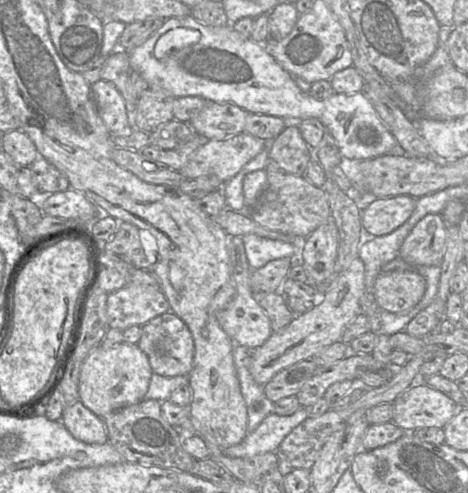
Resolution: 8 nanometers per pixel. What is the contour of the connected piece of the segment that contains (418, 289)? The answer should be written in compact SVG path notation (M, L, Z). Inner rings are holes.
M410 271L381 273L374 284L376 303L390 313L403 313L414 308L424 292L424 278Z

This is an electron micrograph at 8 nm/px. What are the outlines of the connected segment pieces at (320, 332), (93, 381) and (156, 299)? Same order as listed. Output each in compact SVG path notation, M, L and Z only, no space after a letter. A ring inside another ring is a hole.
M355 258L332 282L323 301L305 314L295 315L283 330L274 332L260 347L251 351L249 372L254 381L264 386L277 373L298 362L311 359L323 348L341 341L347 325L359 315L359 300L365 292L365 267L360 258Z
M122 342L113 347L98 346L84 360L79 378L79 400L99 417L140 402L153 372L147 355L137 344Z
M128 281L122 288L108 294L107 316L111 328L123 331L133 325L143 326L167 311L170 311L170 304L159 286Z

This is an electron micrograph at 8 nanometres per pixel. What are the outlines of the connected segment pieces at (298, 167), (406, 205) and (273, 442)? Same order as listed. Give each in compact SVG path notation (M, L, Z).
M297 122L287 125L274 140L266 142L267 146L269 146L269 161L275 161L288 173L304 176L306 168L312 160L312 149L304 140Z
M398 195L374 200L361 210L361 222L367 237L378 237L391 233L412 214L416 199Z
M301 408L290 416L271 413L241 443L224 449L224 454L231 458L248 458L276 452L283 439L308 417L309 408Z

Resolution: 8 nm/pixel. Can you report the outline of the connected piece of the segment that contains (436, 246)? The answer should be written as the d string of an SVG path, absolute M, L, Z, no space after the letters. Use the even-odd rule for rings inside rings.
M441 214L422 218L403 241L399 257L411 265L440 266L446 247L447 224Z

